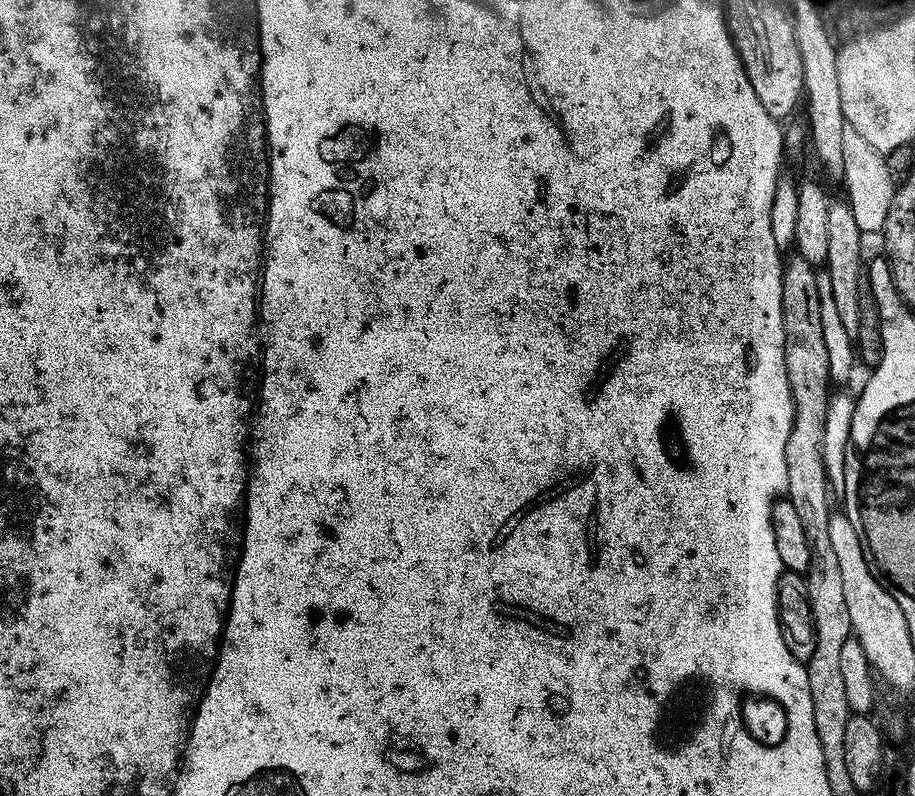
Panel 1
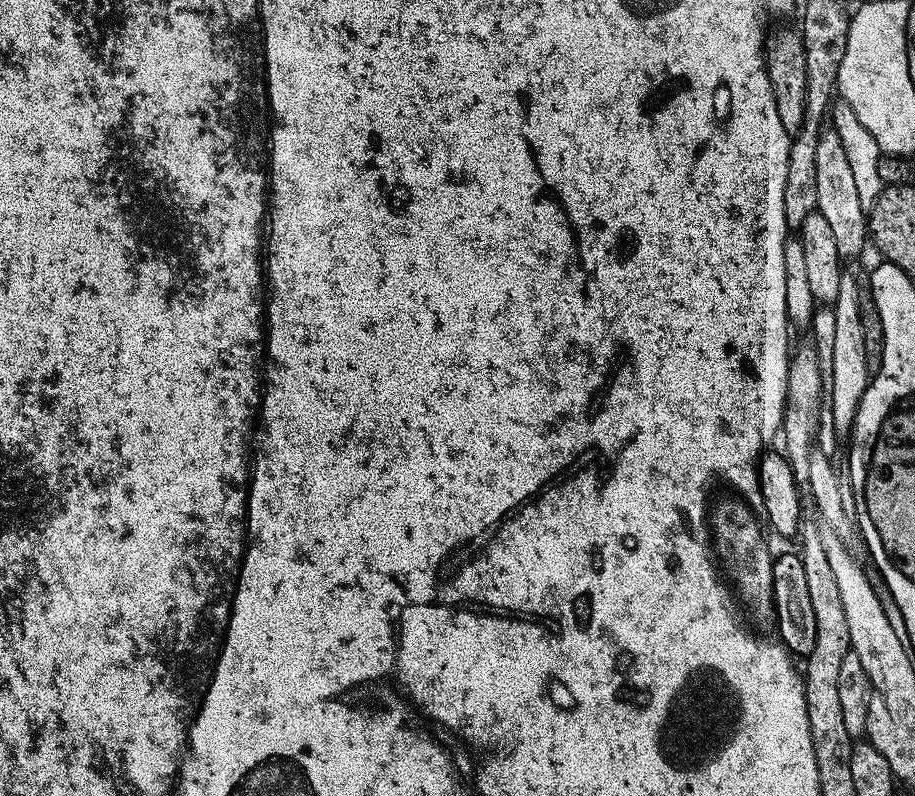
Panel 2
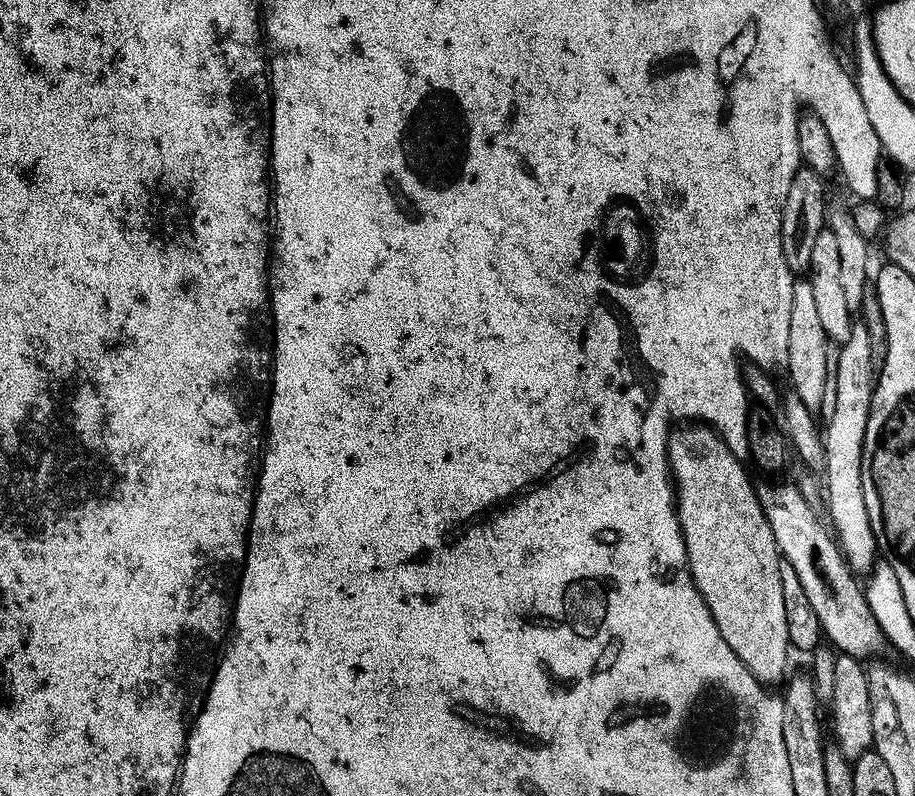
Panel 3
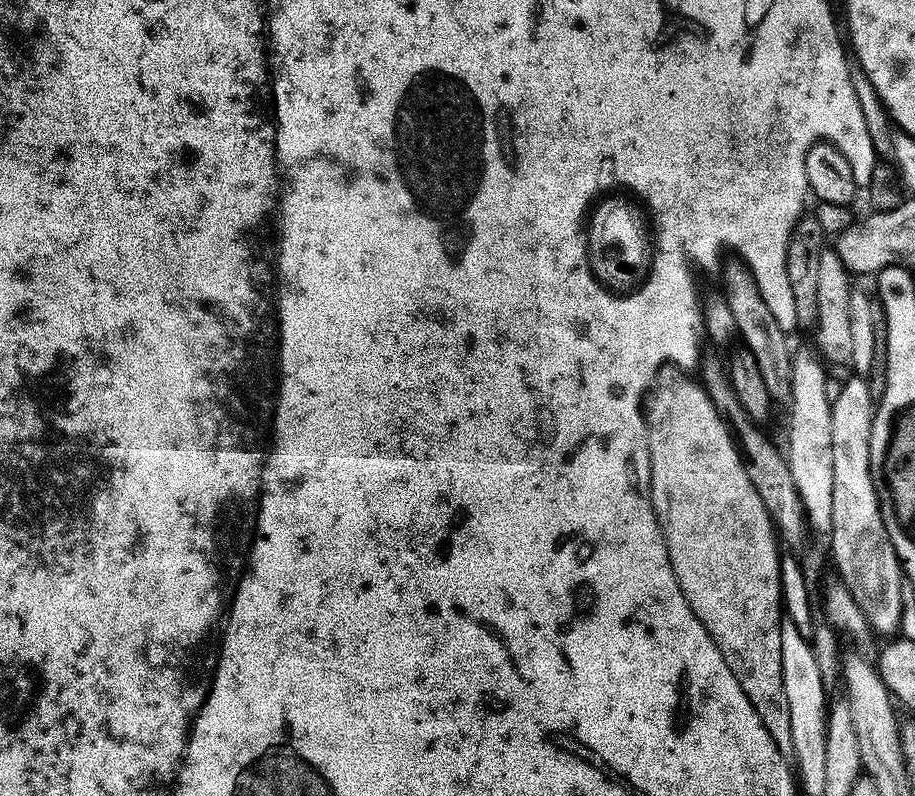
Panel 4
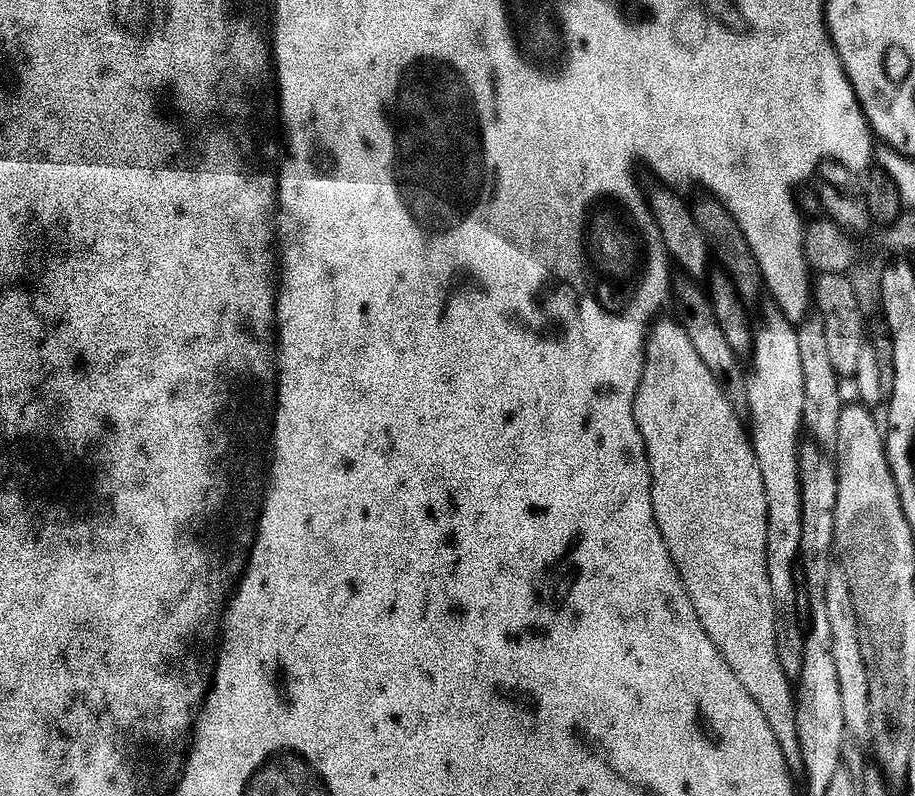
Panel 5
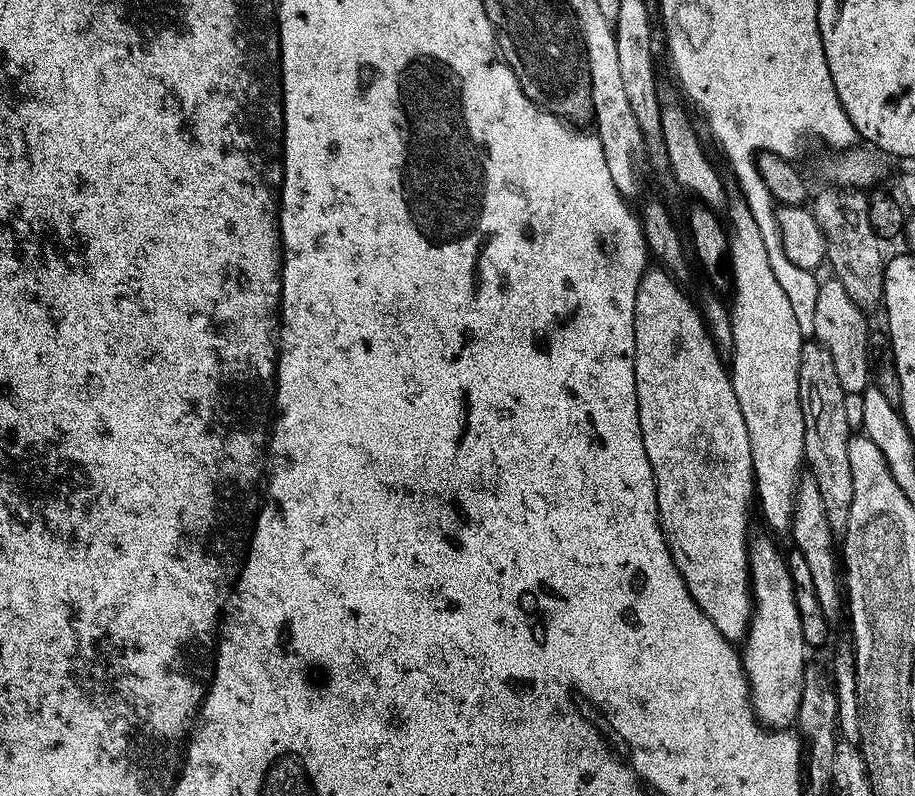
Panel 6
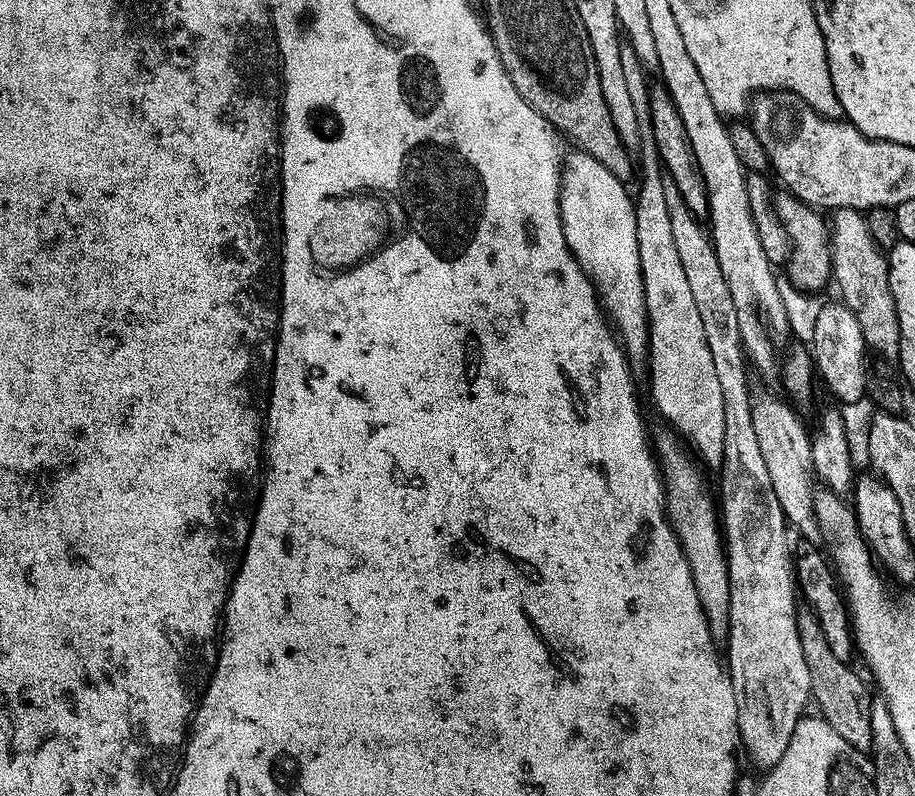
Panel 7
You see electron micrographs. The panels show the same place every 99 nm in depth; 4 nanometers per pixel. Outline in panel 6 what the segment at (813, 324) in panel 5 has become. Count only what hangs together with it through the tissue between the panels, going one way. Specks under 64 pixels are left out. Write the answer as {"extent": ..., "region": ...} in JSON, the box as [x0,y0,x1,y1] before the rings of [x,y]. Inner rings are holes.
{"extent":[798,340,853,538],"region":[[[808,340],[803,343],[798,368],[798,390],[804,420],[805,465],[809,475],[818,483],[831,532],[840,538],[849,522],[850,502],[853,500],[853,475],[849,456],[852,429],[846,419],[847,393],[842,390],[830,352],[819,341]]]}

